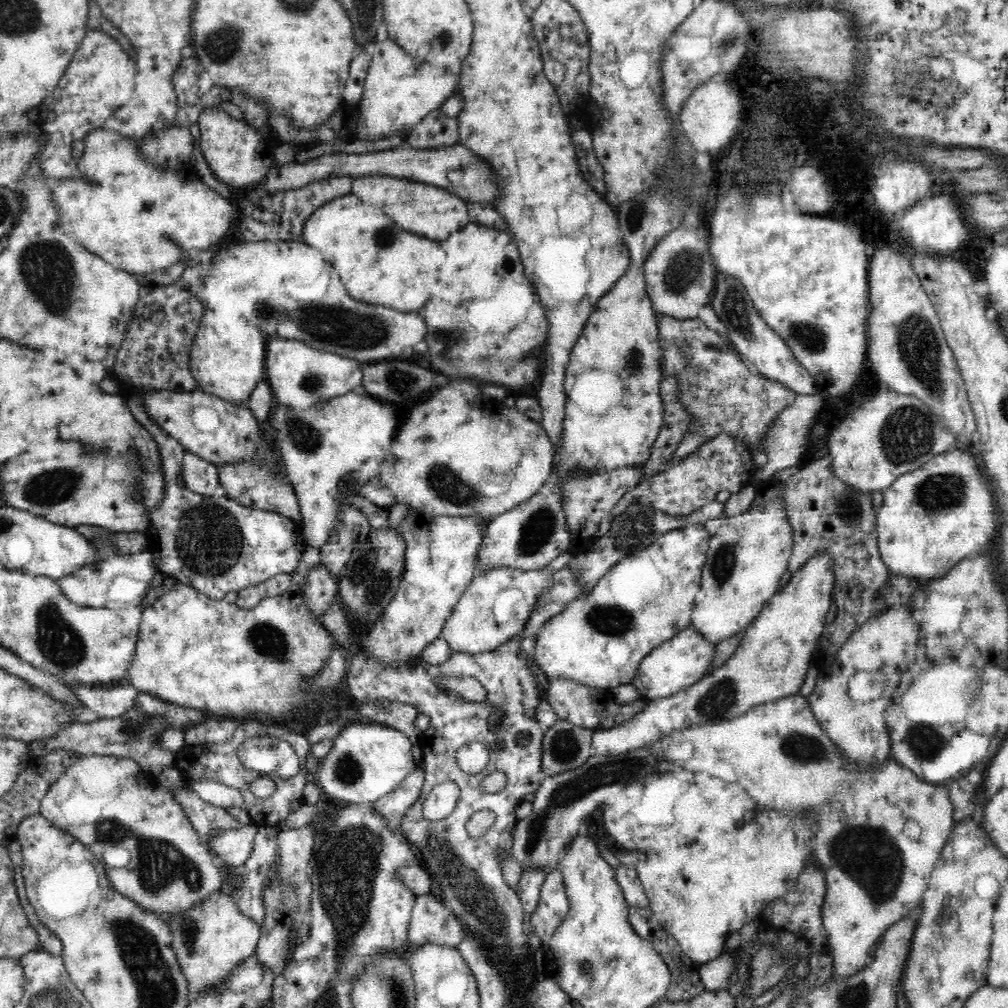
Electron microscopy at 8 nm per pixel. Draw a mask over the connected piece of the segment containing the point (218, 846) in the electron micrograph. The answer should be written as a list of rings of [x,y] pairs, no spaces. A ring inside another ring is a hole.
[[[254,822],[236,830],[216,830],[208,842],[209,851],[218,858],[220,864],[243,865],[252,854],[257,830],[258,825]]]

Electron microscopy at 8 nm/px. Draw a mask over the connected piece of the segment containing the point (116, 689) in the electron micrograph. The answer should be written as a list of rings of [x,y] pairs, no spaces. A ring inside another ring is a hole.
[[[127,683],[111,687],[77,686],[74,695],[97,718],[120,718],[136,704],[139,691]]]

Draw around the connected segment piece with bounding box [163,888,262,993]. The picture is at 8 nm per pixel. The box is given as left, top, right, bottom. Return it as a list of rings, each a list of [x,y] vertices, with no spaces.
[[[227,888],[209,894],[195,907],[178,913],[164,914],[163,919],[172,932],[171,947],[176,953],[180,968],[193,992],[216,987],[235,968],[257,950],[261,925],[242,914]]]

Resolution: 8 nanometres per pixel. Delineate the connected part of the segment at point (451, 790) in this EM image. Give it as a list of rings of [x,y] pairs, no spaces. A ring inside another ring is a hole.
[[[443,782],[435,786],[423,805],[425,819],[433,821],[445,819],[455,808],[459,794],[459,786],[455,782]]]

